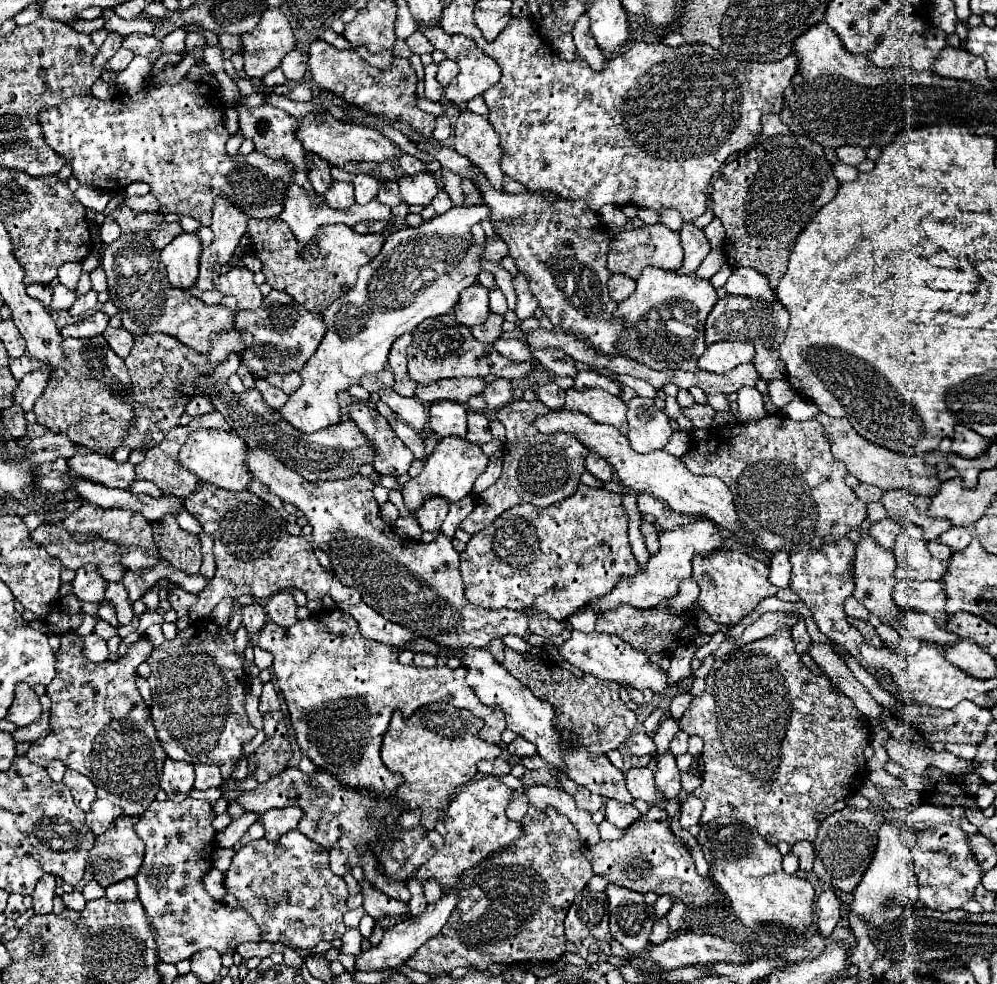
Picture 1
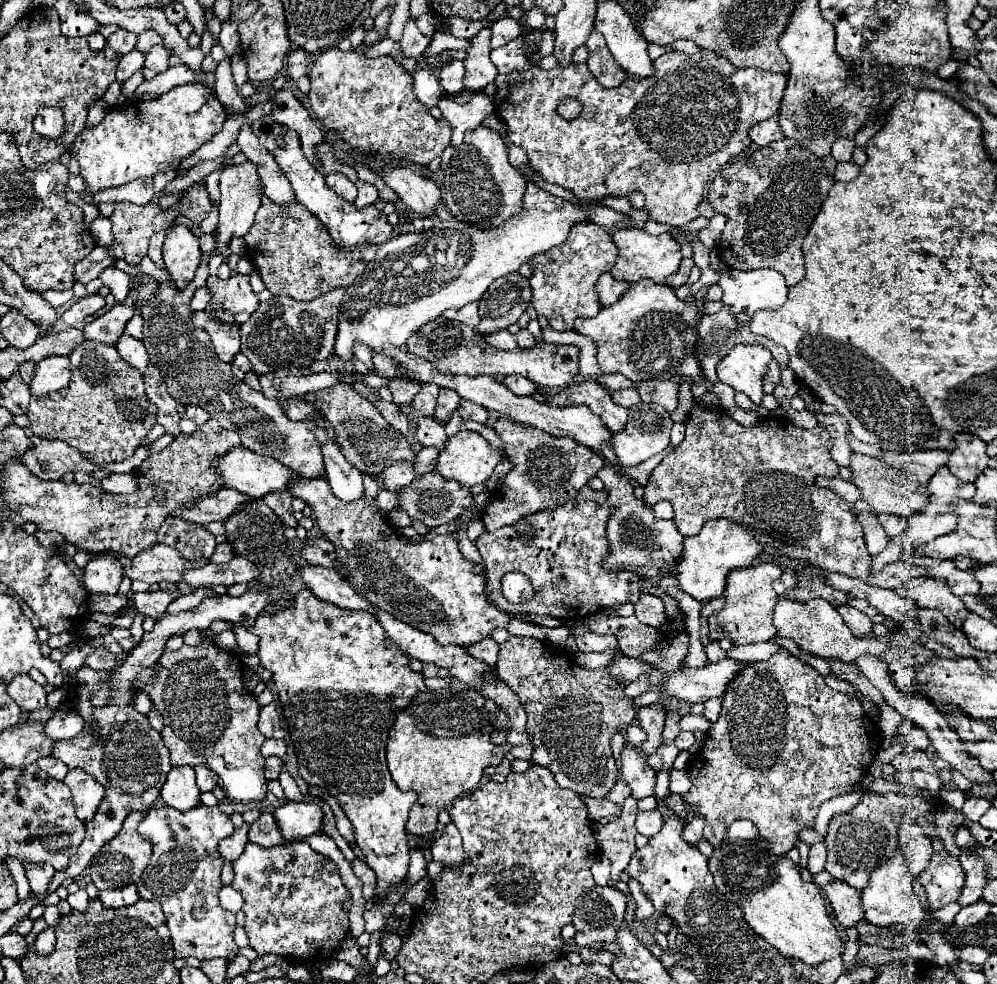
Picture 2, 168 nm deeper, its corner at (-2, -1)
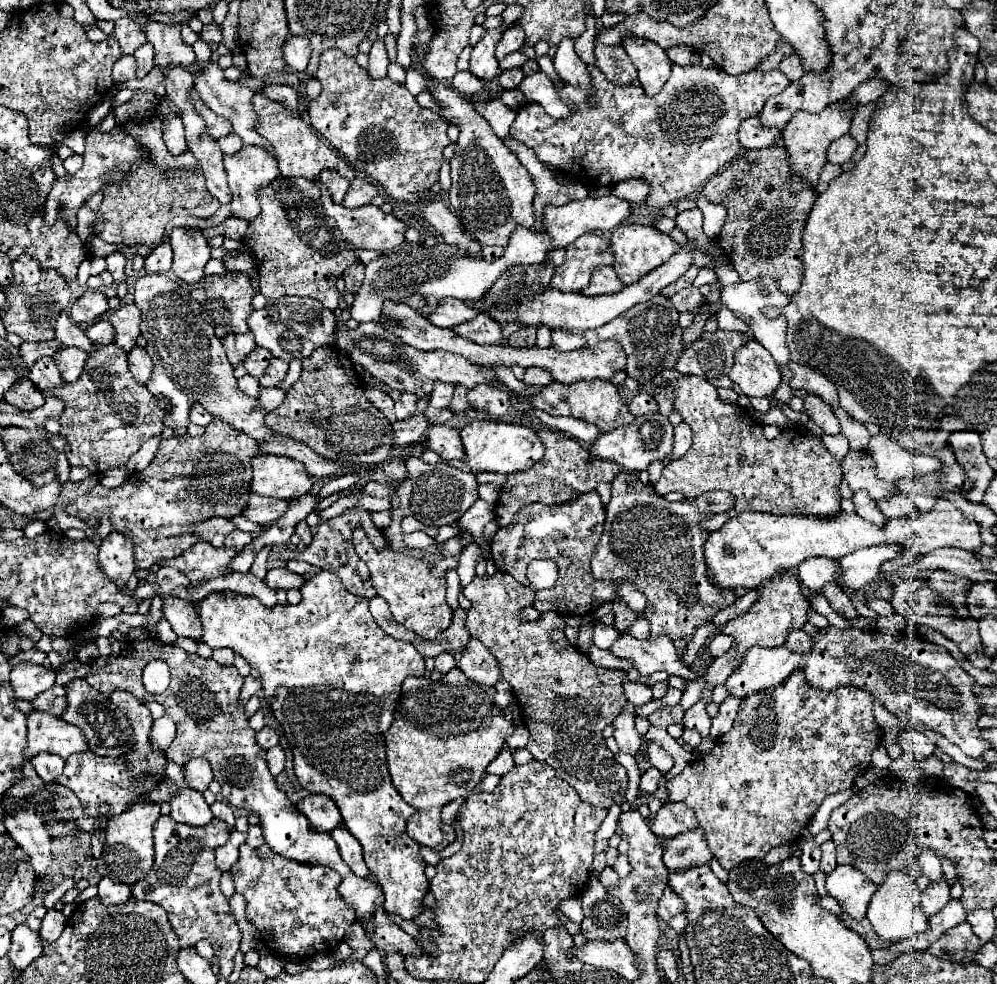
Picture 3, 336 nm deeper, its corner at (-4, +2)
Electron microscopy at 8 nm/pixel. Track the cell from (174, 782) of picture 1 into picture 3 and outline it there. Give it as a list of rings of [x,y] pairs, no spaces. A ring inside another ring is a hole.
[[[169,761],[165,767],[165,775],[167,775],[165,781],[175,787],[173,799],[169,799],[171,817],[179,823],[189,823],[197,827],[203,827],[205,823],[209,823],[213,819],[213,813],[205,803],[203,793],[189,787],[185,779],[185,769]]]

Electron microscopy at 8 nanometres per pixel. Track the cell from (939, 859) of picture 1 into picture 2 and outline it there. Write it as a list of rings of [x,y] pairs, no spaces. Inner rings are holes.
[[[945,850],[933,854],[929,866],[921,872],[921,884],[927,892],[929,910],[937,910],[949,902],[955,902],[965,882],[963,868],[957,858]]]

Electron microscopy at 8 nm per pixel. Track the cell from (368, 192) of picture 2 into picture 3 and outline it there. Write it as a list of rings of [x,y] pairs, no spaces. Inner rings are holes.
[[[357,177],[357,179],[351,181],[351,187],[349,187],[347,195],[345,195],[343,205],[345,205],[345,207],[361,207],[361,205],[367,205],[367,203],[371,203],[371,199],[373,199],[377,193],[379,193],[379,191],[377,191],[377,187],[375,187],[373,183]]]

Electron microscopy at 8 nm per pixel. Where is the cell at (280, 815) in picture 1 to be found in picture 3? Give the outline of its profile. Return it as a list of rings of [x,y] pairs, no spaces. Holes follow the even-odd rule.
[[[307,795],[295,805],[319,833],[329,833],[341,823],[341,813],[327,795]]]

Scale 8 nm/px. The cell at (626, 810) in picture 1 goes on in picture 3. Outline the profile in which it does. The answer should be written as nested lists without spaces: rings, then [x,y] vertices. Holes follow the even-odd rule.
[[[667,803],[649,821],[649,827],[655,835],[675,837],[683,831],[697,827],[695,811],[691,811],[691,807],[687,807],[685,803]]]

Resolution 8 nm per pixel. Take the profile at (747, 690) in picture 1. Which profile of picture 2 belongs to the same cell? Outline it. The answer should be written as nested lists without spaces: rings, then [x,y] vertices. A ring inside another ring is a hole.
[[[785,648],[781,652],[777,652],[771,660],[767,662],[755,662],[755,664],[749,664],[745,670],[741,670],[741,674],[729,684],[729,690],[725,692],[723,696],[723,710],[721,710],[721,716],[715,724],[711,724],[707,736],[705,736],[705,744],[699,748],[699,752],[693,756],[693,762],[691,762],[691,768],[687,770],[689,772],[689,778],[691,778],[691,790],[687,794],[683,794],[683,802],[687,806],[691,806],[693,814],[695,816],[703,816],[705,818],[705,840],[713,846],[713,848],[719,848],[719,844],[723,842],[723,838],[727,836],[727,828],[731,826],[733,820],[739,820],[739,818],[747,818],[755,824],[755,828],[759,830],[761,838],[769,842],[773,854],[785,854],[789,852],[797,840],[799,840],[799,832],[803,828],[809,828],[813,826],[813,820],[817,816],[817,810],[823,802],[827,802],[829,798],[835,798],[835,796],[841,796],[841,794],[847,794],[851,792],[853,784],[859,782],[861,776],[867,774],[871,762],[875,760],[875,754],[881,746],[881,736],[877,732],[877,724],[865,714],[861,702],[849,694],[841,694],[841,692],[835,692],[831,690],[825,682],[823,682],[823,676],[813,668],[809,666],[807,662],[803,664],[797,656],[793,656],[791,652],[787,652]]]

